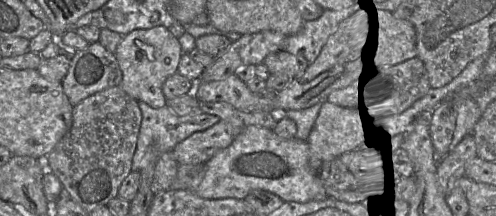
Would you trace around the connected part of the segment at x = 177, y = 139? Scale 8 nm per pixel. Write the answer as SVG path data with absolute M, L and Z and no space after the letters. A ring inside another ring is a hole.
M138 102L142 112L142 122L137 140L136 150L132 158L132 171L141 172L153 160L153 156L165 152L172 152L174 147L191 136L192 134L204 131L221 120L203 112L188 116L177 116L169 107L152 108L145 102Z

